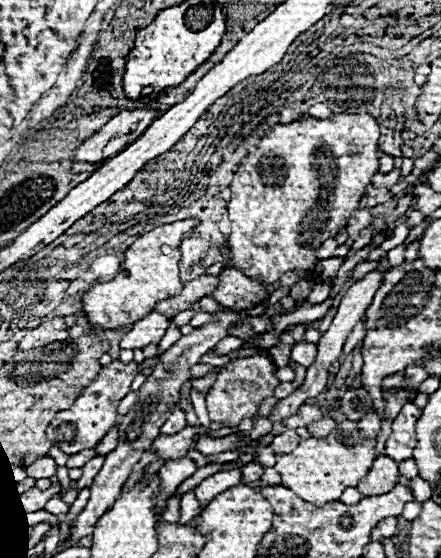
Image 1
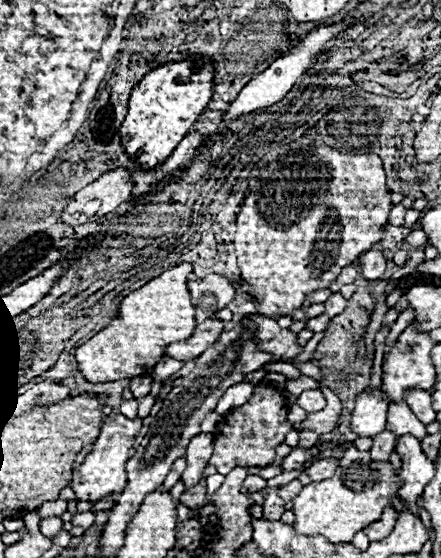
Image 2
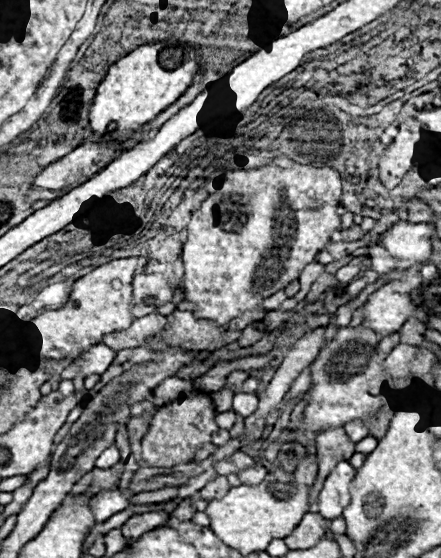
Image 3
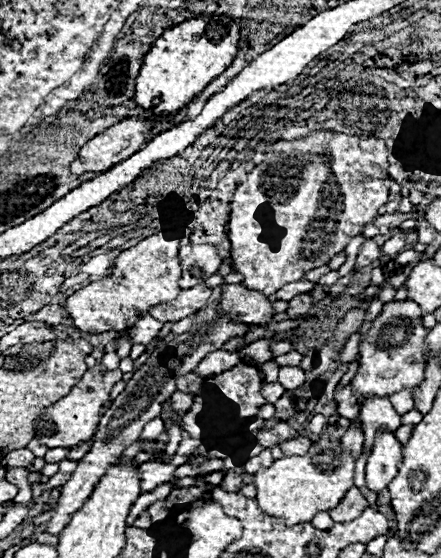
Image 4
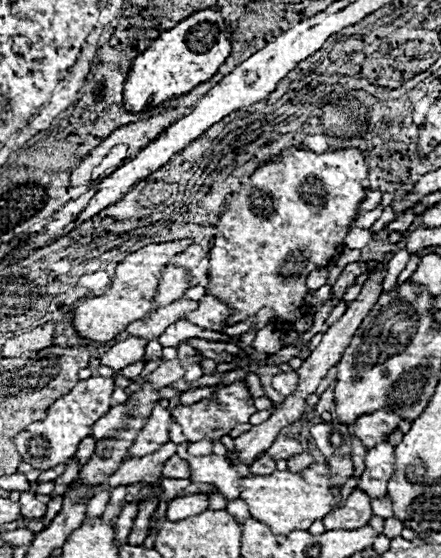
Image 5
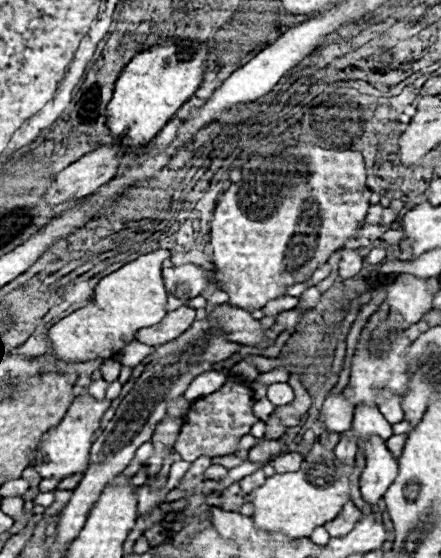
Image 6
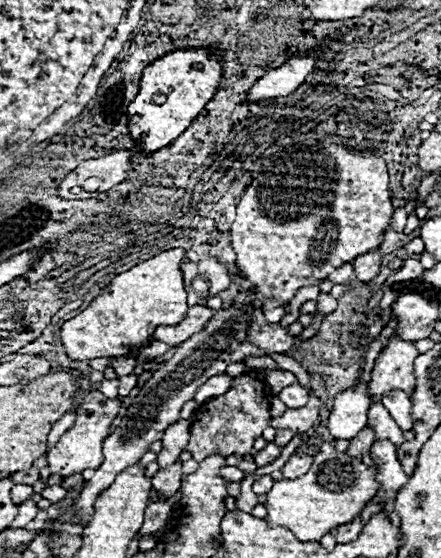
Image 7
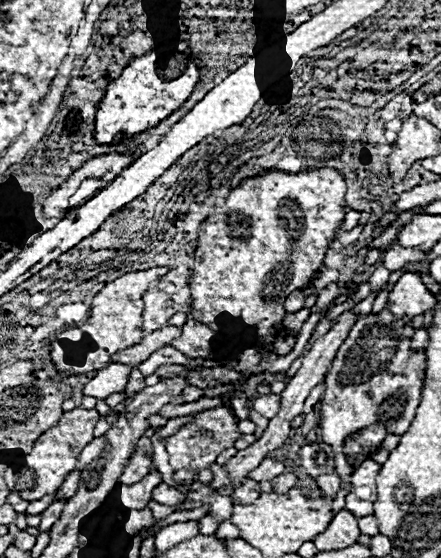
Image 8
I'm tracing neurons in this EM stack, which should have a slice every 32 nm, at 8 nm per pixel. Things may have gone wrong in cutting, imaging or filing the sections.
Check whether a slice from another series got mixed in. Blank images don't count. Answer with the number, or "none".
none

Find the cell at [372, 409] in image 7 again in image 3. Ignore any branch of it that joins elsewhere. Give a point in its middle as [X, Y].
[333, 446]

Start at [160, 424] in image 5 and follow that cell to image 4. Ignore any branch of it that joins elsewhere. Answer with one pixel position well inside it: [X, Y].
[156, 426]

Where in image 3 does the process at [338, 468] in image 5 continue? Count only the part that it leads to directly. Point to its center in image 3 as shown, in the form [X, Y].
[305, 476]

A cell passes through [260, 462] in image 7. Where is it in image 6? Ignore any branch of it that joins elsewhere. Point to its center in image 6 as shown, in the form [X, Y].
[264, 452]

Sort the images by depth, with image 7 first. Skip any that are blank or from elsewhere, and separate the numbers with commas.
7, 2, 6, 4, 3, 1, 8, 5

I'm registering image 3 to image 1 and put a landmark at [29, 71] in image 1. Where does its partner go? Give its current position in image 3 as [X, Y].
[0, 92]

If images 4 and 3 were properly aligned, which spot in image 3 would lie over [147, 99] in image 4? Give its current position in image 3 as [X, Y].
[100, 128]

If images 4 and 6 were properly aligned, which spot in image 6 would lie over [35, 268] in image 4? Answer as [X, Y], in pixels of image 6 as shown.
[18, 298]

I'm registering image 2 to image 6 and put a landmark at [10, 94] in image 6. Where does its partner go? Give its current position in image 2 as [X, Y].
[25, 117]

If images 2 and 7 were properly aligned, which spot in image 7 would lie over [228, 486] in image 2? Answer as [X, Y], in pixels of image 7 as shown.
[201, 473]

